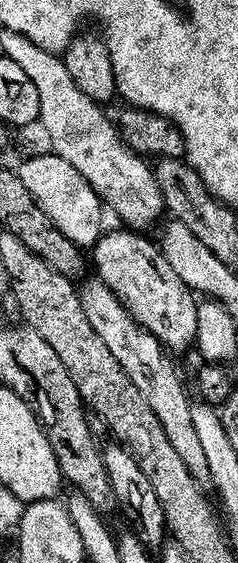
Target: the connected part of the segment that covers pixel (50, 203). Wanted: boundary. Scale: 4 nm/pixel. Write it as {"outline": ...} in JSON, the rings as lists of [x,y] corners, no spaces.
{"outline":[[[47,154],[24,161],[22,168],[17,169],[17,174],[24,182],[24,186],[28,186],[28,194],[36,198],[40,210],[44,210],[44,214],[52,218],[52,222],[60,230],[60,234],[64,234],[64,238],[68,238],[83,250],[93,249],[94,245],[102,239],[104,235],[102,199],[96,194],[96,190],[92,190],[84,174],[76,170],[76,166],[68,166],[64,158]]]}

